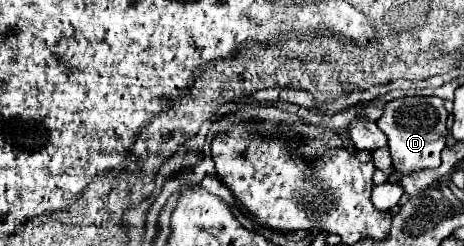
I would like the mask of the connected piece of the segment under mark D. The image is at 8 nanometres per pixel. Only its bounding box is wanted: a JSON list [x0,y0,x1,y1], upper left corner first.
[377,97,447,183]

